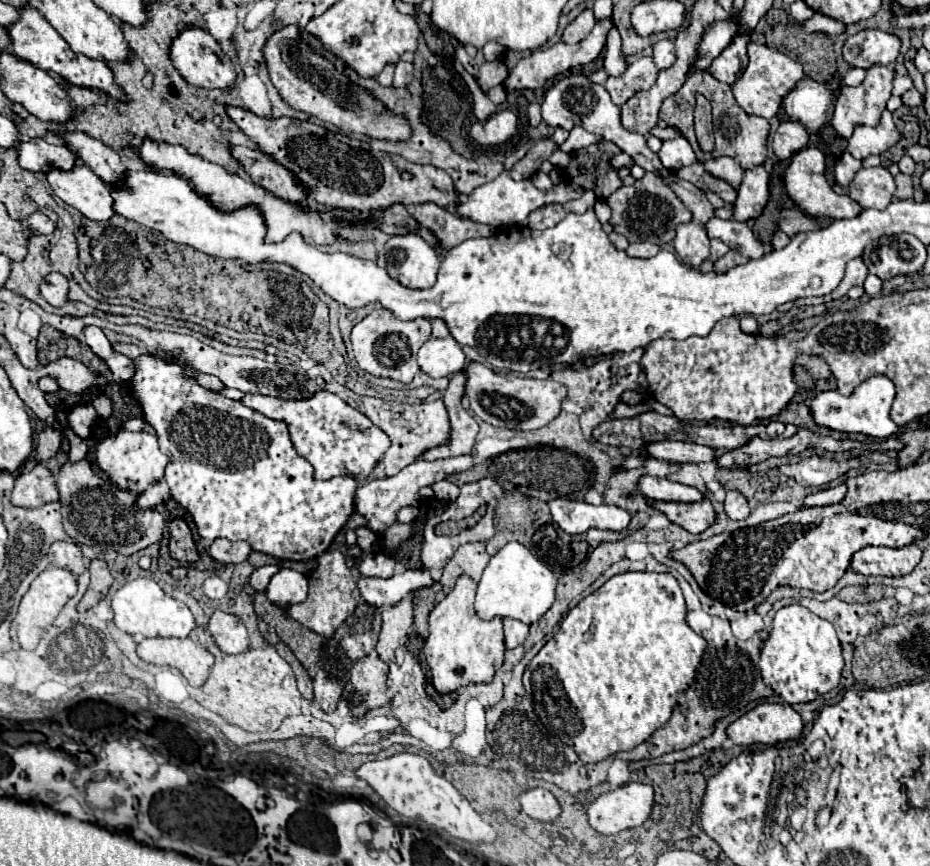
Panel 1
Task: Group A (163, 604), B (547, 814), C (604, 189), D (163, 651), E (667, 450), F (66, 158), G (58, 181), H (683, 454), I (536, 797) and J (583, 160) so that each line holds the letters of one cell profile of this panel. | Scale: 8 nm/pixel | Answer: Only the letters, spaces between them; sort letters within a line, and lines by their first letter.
A
B I
C J
D
E H
F
G

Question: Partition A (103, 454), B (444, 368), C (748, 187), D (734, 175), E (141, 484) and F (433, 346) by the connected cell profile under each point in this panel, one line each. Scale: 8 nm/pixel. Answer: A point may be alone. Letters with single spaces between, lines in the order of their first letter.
A E
B F
C
D

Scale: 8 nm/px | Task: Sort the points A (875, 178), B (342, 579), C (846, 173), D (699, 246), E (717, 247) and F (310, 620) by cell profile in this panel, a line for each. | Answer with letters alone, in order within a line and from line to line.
A
B F
C
D
E

